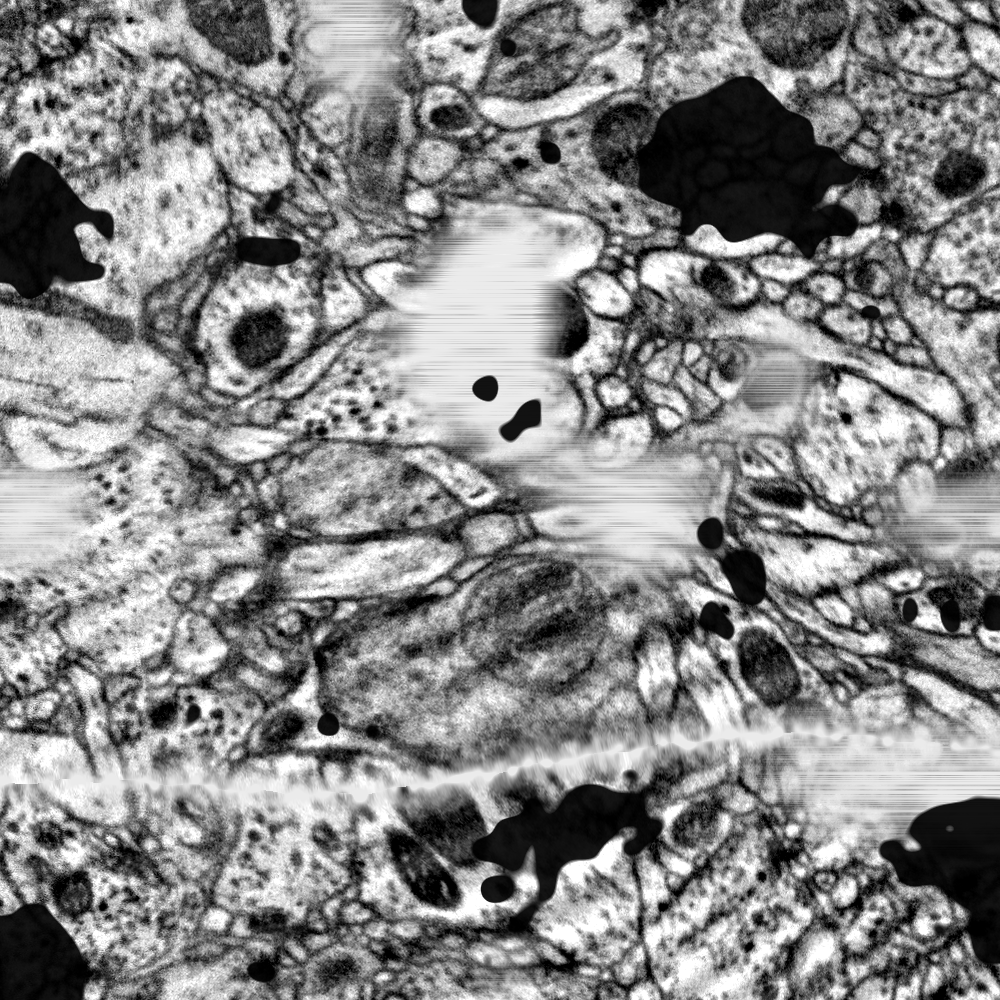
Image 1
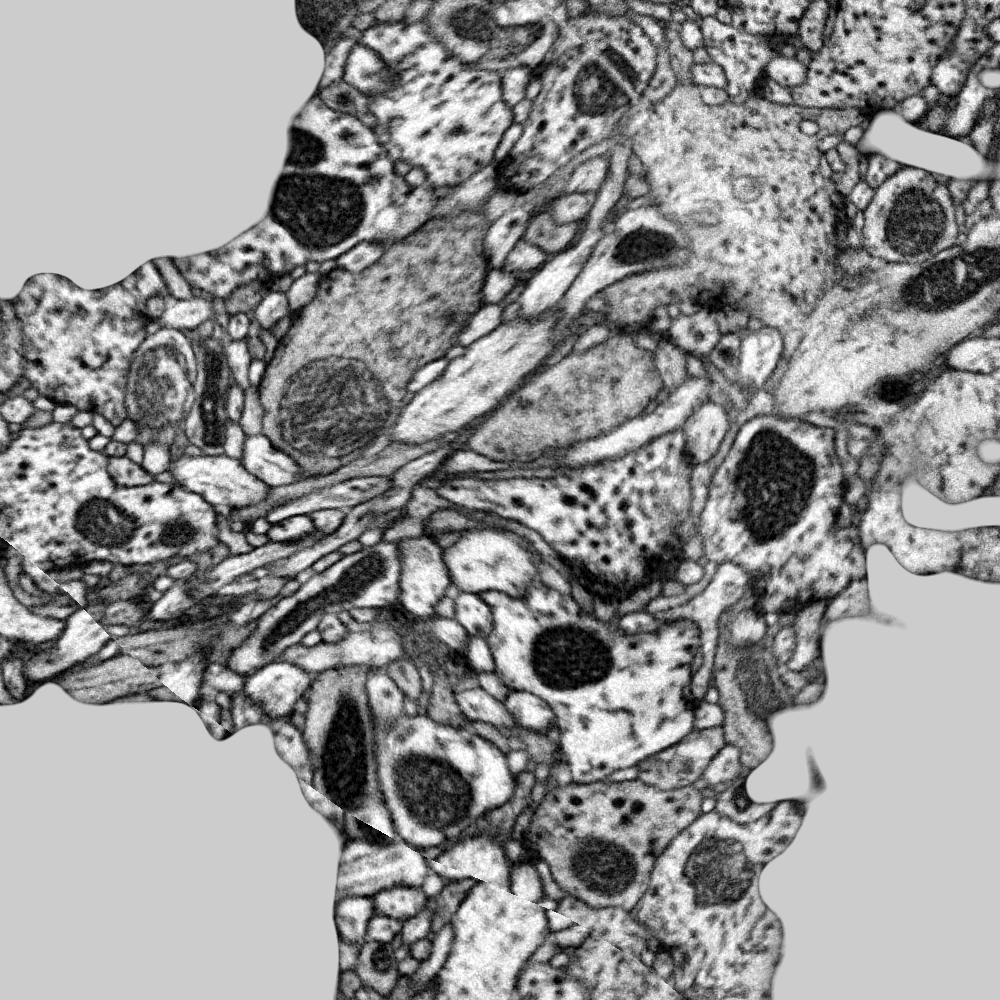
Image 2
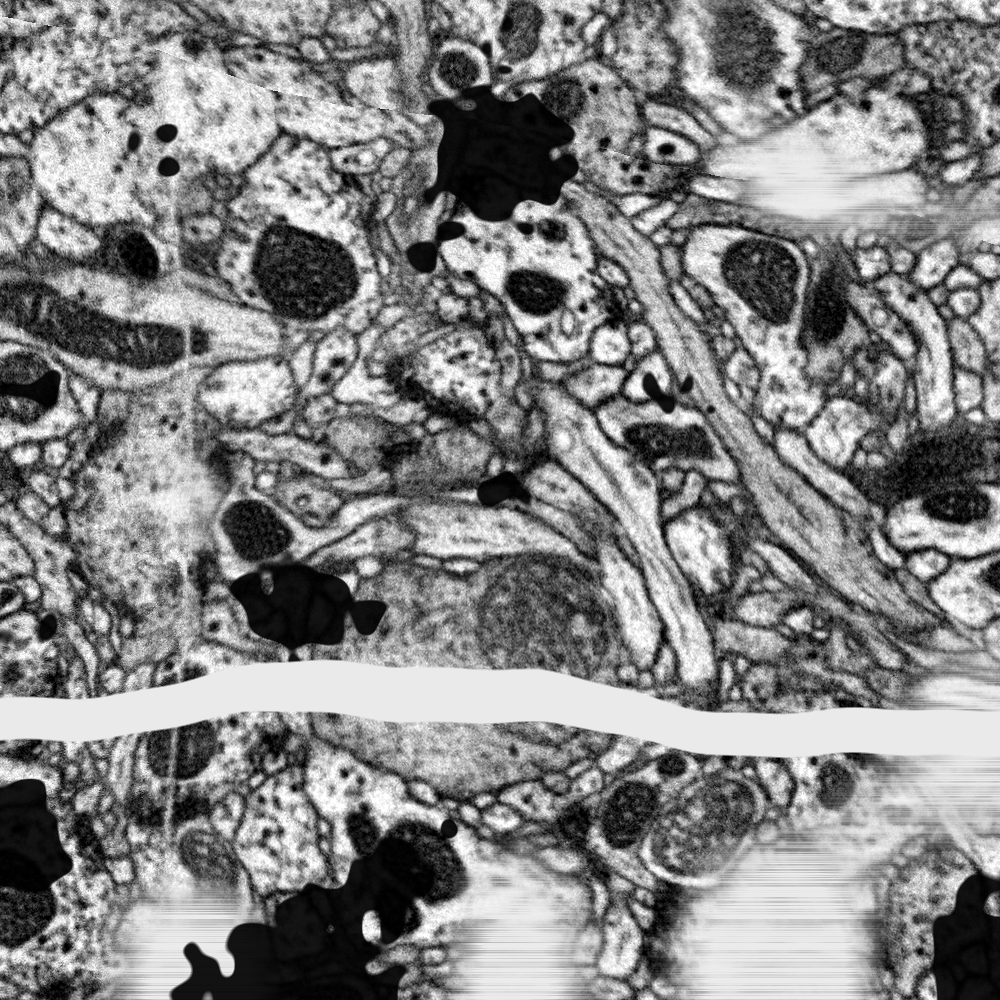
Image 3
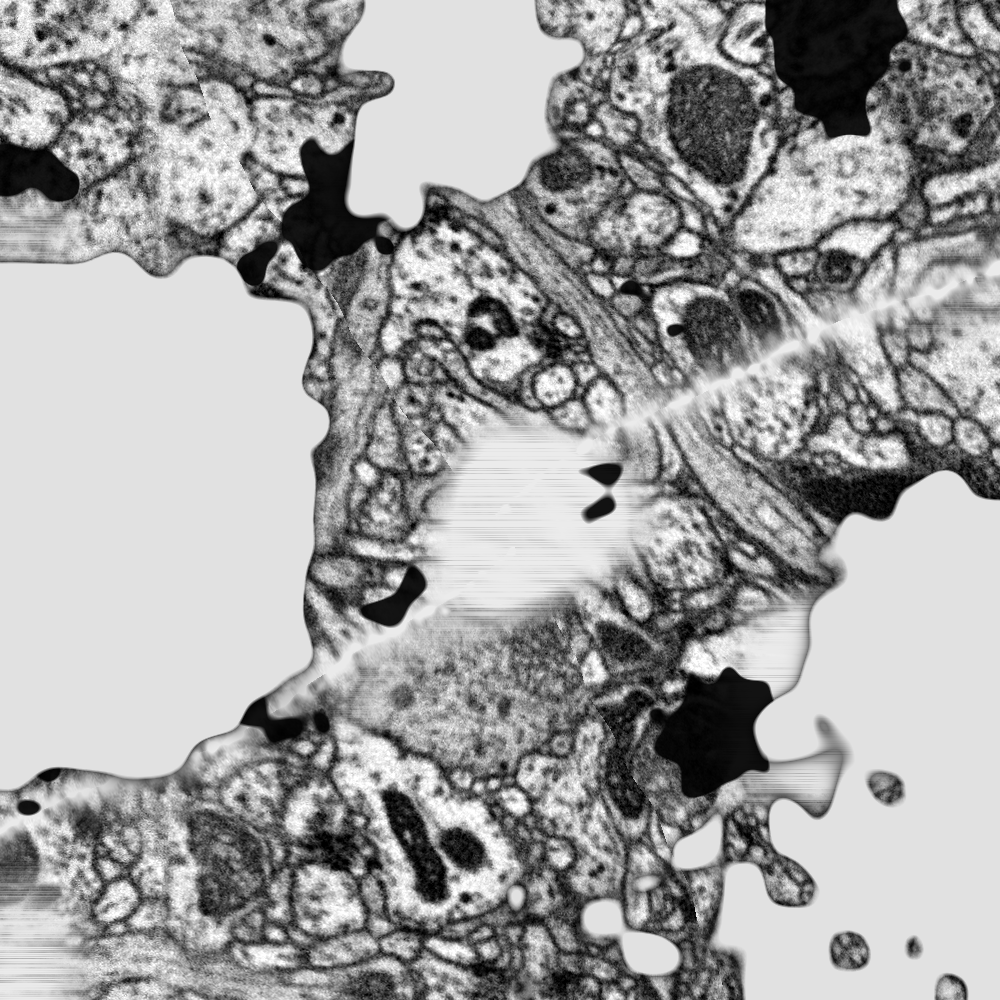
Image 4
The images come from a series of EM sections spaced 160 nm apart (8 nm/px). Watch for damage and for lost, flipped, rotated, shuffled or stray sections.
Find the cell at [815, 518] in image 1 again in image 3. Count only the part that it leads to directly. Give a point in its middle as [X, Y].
[665, 432]

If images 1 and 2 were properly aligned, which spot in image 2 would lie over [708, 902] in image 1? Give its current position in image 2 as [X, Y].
[122, 321]

